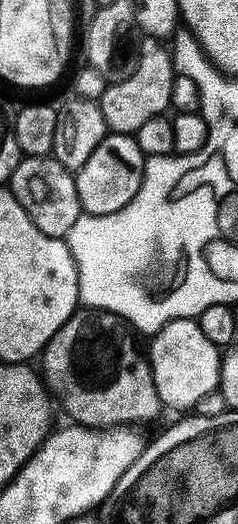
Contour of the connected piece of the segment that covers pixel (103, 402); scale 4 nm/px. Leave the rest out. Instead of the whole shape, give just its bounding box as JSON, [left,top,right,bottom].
[41,309,161,427]

